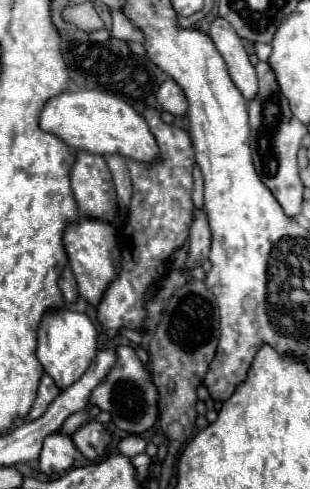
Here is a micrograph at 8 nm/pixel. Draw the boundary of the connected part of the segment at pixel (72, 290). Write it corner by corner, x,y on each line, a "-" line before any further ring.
65,267
65,271
63,271
63,275
59,279
59,287
61,287
67,303
75,303
77,301
77,297
79,297
77,283
75,283
75,277
73,277
73,273
71,273
69,267

